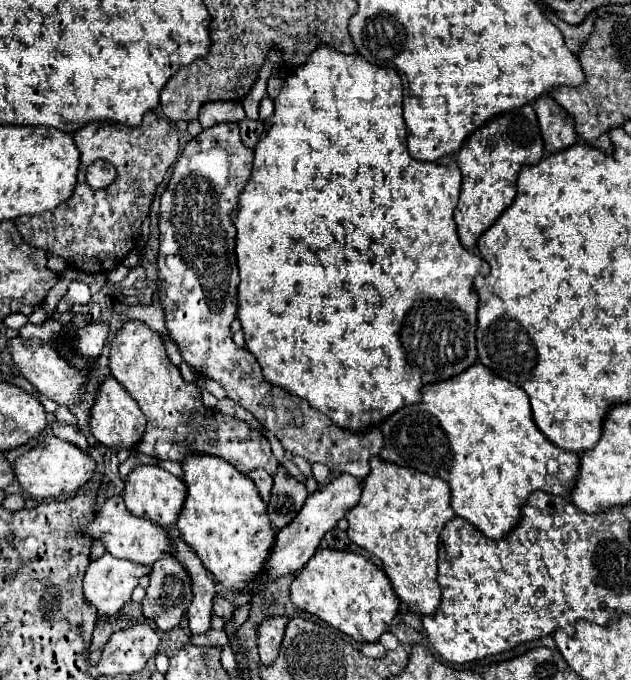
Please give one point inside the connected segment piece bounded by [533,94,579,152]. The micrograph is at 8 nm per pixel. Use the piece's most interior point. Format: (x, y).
(557, 130)

